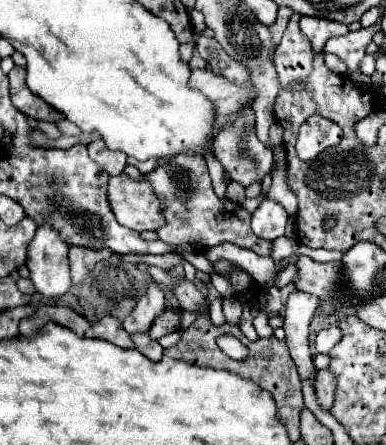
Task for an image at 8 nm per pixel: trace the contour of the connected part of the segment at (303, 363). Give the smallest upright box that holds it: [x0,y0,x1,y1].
[285,293,319,377]

